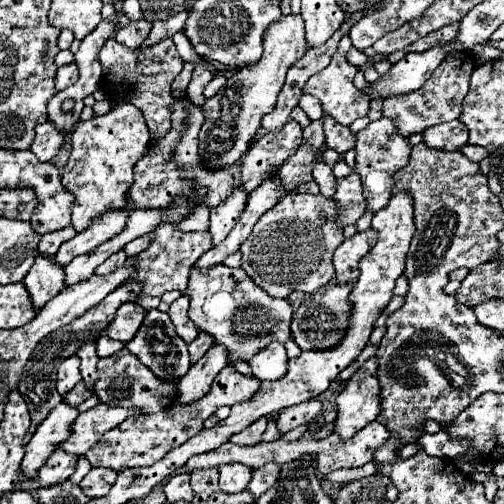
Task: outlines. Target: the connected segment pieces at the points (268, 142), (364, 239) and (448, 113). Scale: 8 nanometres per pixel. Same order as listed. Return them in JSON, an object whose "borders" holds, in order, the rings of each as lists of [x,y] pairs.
{"borders":[[[[288,121],[284,129],[266,133],[250,145],[250,151],[242,159],[242,185],[244,191],[254,191],[264,177],[282,167],[282,163],[296,153],[302,145],[302,127],[296,121]]],[[[368,229],[362,233],[356,233],[348,237],[336,251],[334,251],[334,267],[336,267],[336,281],[340,285],[344,283],[356,283],[358,279],[358,263],[360,259],[376,245],[376,231]]],[[[448,57],[446,61],[442,61],[436,71],[432,73],[432,77],[424,83],[424,87],[420,87],[420,91],[408,93],[408,95],[400,95],[400,97],[392,97],[392,99],[384,99],[384,117],[394,119],[400,135],[410,137],[414,133],[424,133],[424,129],[438,125],[438,123],[446,123],[446,121],[454,121],[460,117],[462,113],[462,101],[468,93],[468,85],[470,85],[470,75],[474,71],[474,61],[472,57],[464,59],[464,57]]]]}

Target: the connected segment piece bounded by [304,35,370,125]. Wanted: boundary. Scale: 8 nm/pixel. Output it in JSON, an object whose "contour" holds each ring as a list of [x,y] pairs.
{"contour":[[[346,35],[346,39],[342,39],[340,45],[338,45],[336,55],[332,57],[332,63],[330,63],[324,71],[312,75],[312,77],[308,79],[308,83],[304,85],[304,93],[318,97],[318,99],[322,101],[324,115],[334,117],[340,125],[350,125],[354,119],[358,119],[358,117],[366,117],[368,111],[370,111],[370,103],[368,103],[368,99],[364,99],[364,93],[362,93],[360,89],[356,89],[354,83],[352,83],[352,79],[354,79],[358,67],[350,65],[350,63],[344,59],[344,55],[346,55],[346,51],[348,51],[350,47],[352,47],[352,43],[350,43],[350,37]]]}

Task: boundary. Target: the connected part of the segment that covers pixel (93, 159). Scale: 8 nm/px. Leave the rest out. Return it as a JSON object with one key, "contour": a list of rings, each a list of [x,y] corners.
{"contour":[[[132,103],[112,107],[108,115],[80,121],[74,129],[74,149],[62,175],[64,187],[76,195],[72,207],[72,227],[80,233],[106,211],[122,209],[128,203],[128,187],[134,183],[134,165],[146,155],[150,135],[144,123],[144,115]]]}

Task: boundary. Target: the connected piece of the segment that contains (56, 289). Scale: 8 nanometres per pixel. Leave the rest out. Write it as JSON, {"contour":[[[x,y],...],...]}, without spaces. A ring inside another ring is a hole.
{"contour":[[[38,255],[36,263],[24,279],[24,287],[32,299],[34,311],[40,311],[52,297],[56,297],[64,289],[64,269]]]}

